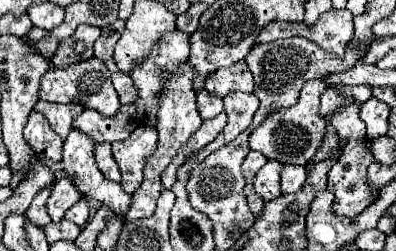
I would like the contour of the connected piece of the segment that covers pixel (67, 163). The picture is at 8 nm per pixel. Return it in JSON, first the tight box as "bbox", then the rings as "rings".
{"bbox":[62,130,132,216],"rings":[[[72,130],[70,136],[64,140],[64,156],[62,156],[62,168],[64,172],[72,178],[74,186],[80,190],[80,194],[84,198],[92,198],[92,200],[98,200],[102,204],[106,204],[114,214],[120,214],[124,216],[130,208],[130,200],[132,200],[132,194],[124,192],[122,186],[118,182],[112,182],[112,180],[106,180],[102,176],[102,172],[98,170],[96,162],[94,162],[94,142],[84,134],[84,132],[78,132],[78,130]]]}

